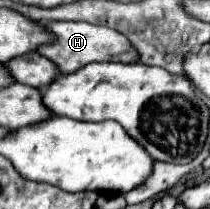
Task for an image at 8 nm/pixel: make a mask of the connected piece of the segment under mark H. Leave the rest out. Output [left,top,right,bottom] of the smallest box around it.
[37,22,139,74]

